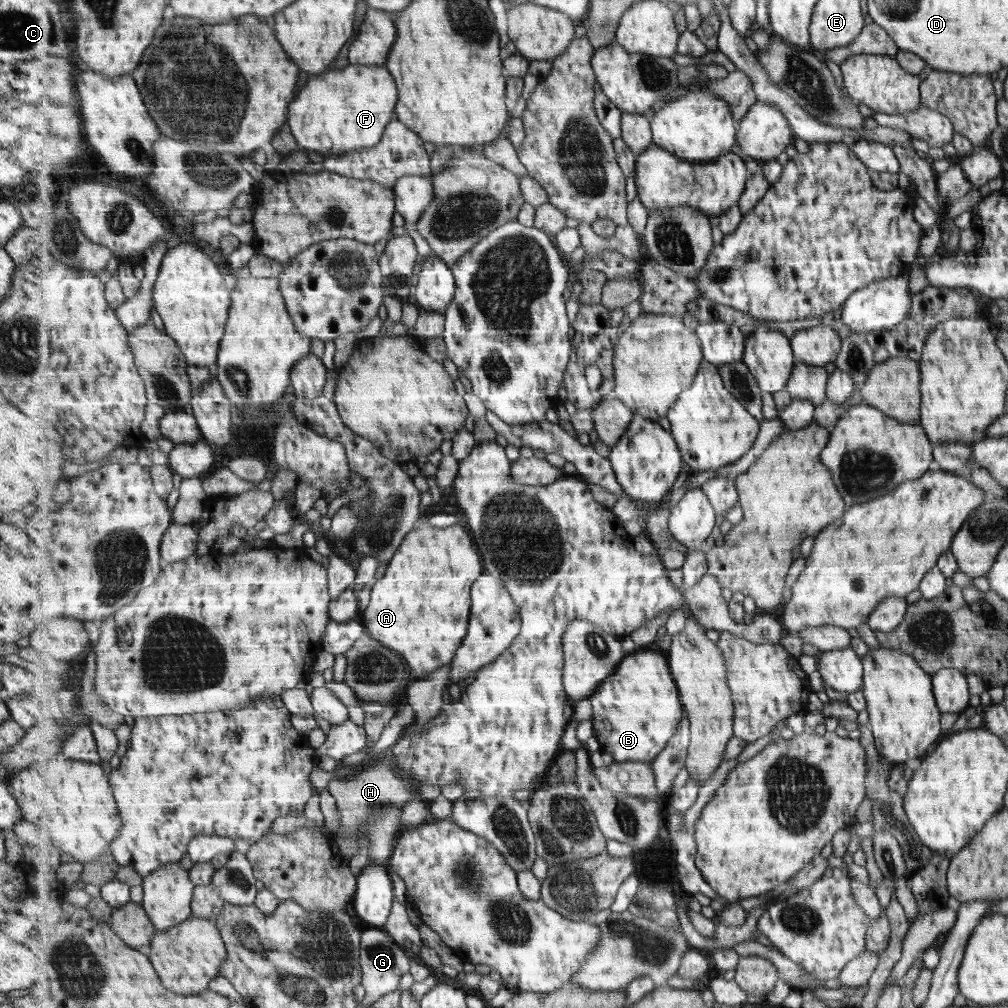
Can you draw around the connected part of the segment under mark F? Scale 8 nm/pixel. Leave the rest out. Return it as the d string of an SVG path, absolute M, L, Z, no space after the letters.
M353 65L344 69L323 72L307 82L299 92L297 100L289 108L288 126L293 128L293 135L302 149L317 150L325 156L342 155L350 151L362 150L377 146L381 142L387 126L396 118L399 91L391 71L386 65Z

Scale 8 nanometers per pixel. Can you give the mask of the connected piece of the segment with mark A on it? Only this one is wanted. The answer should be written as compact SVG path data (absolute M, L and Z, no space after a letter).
M422 523L406 536L381 580L373 585L368 607L363 612L363 626L375 640L403 656L416 680L425 678L438 668L451 665L462 647L470 624L471 586L484 572L478 545L463 526L436 528Z

